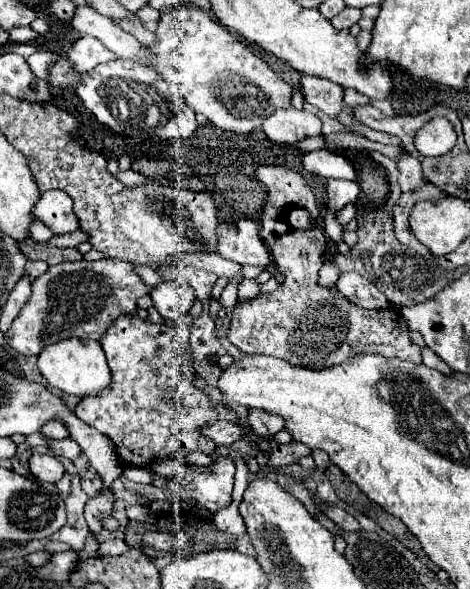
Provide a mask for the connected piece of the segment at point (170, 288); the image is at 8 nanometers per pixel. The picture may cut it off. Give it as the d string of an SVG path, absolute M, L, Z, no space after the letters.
M164 280L150 292L150 296L160 316L170 320L178 320L180 316L188 314L196 300L194 288L186 280Z

